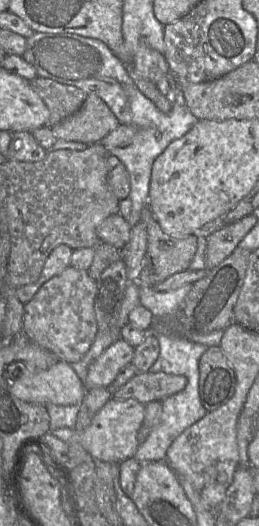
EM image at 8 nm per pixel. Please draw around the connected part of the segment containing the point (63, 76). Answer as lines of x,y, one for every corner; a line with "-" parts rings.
37,33
26,39
26,50
22,57
33,65
39,77
49,78
62,84
75,86
86,94
95,94
100,97
117,117
120,124
132,125
137,128
137,133
130,145
115,147
109,150
111,155
116,156
126,167
130,179
130,194
132,206
128,222
131,227
141,219
142,210
148,205
150,192
150,179
152,165
155,159
164,152
167,146
174,140
181,138
198,121
186,105
173,103
169,113
161,112
155,104
144,96
136,87
128,73
126,65
98,39
83,37
76,34
66,33

